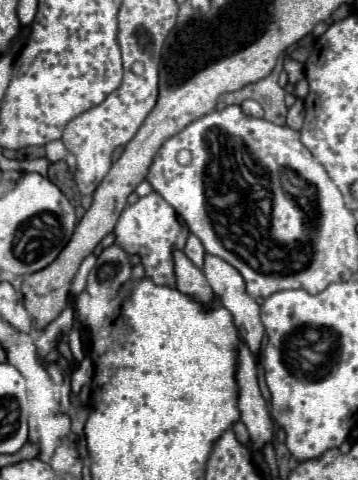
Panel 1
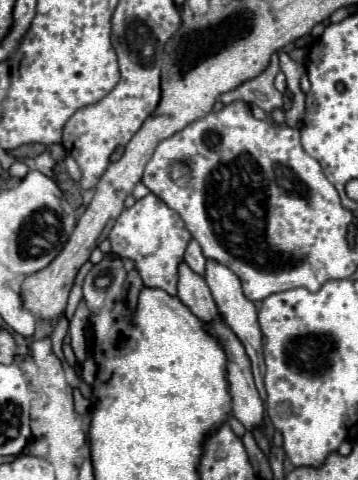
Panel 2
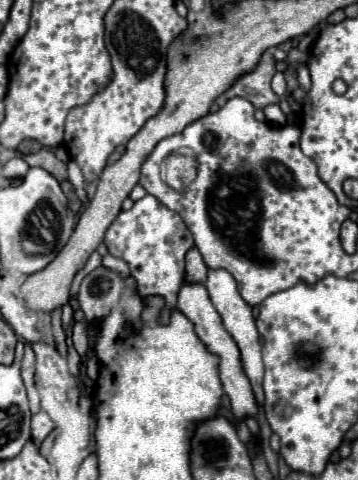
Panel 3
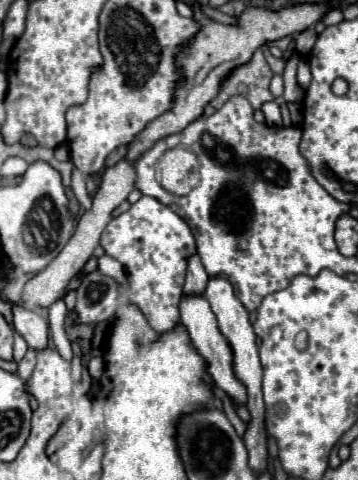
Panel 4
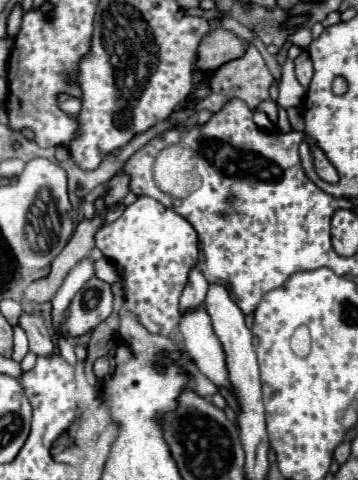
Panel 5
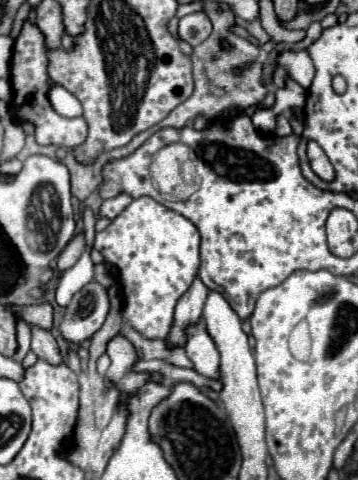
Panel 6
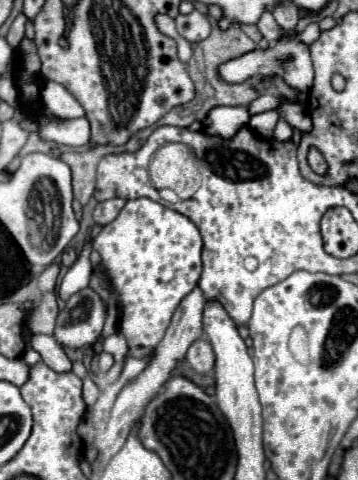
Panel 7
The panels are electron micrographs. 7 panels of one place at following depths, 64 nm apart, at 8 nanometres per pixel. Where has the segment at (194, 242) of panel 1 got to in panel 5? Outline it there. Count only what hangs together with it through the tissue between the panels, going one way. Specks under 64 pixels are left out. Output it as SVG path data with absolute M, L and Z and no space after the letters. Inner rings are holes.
M194 266L188 276L188 284L180 296L180 310L184 312L188 308L196 308L198 304L202 304L206 298L206 290L208 290L208 282L204 274L200 272L198 266Z

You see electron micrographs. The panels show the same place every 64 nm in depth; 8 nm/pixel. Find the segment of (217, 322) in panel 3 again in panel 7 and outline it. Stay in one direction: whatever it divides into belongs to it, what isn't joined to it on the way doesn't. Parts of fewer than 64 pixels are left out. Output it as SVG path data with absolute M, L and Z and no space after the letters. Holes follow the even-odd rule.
M198 338L192 342L192 346L186 352L186 362L190 368L194 368L200 374L210 374L216 362L216 356L212 352L212 344L204 338Z

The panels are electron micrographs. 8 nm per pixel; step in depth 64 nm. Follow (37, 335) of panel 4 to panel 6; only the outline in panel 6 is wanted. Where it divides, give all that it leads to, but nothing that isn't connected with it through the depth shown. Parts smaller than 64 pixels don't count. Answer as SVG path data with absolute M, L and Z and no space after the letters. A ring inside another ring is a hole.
M30 324L30 330L32 330L32 352L50 364L60 364L62 356L60 356L54 336L40 326Z

